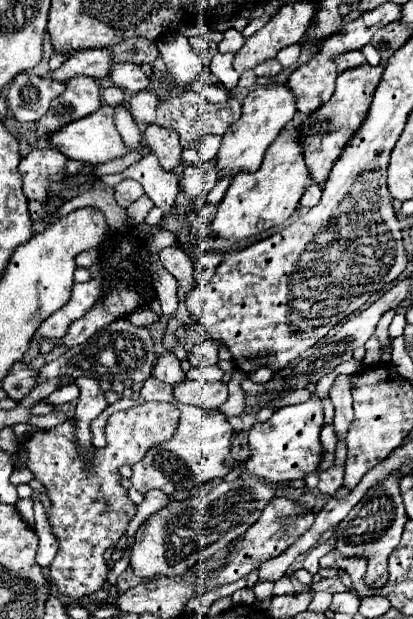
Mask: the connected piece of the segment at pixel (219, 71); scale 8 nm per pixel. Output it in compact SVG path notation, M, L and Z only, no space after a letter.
M218 52L216 56L212 58L211 64L209 66L212 74L220 80L221 84L227 90L231 90L234 86L238 86L238 72L233 68L235 53L220 53Z

